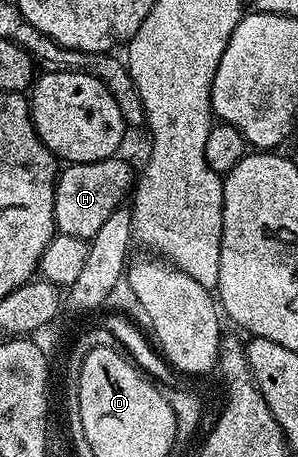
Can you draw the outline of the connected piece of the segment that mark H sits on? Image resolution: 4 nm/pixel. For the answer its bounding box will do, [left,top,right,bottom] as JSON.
[54,157,136,241]

